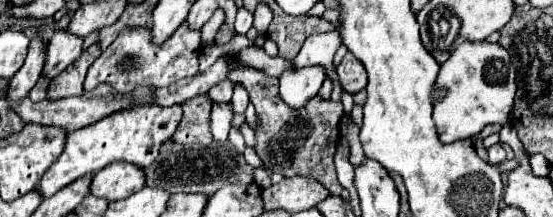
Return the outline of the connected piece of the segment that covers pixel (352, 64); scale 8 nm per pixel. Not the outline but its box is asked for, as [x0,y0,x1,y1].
[337,52,367,94]

